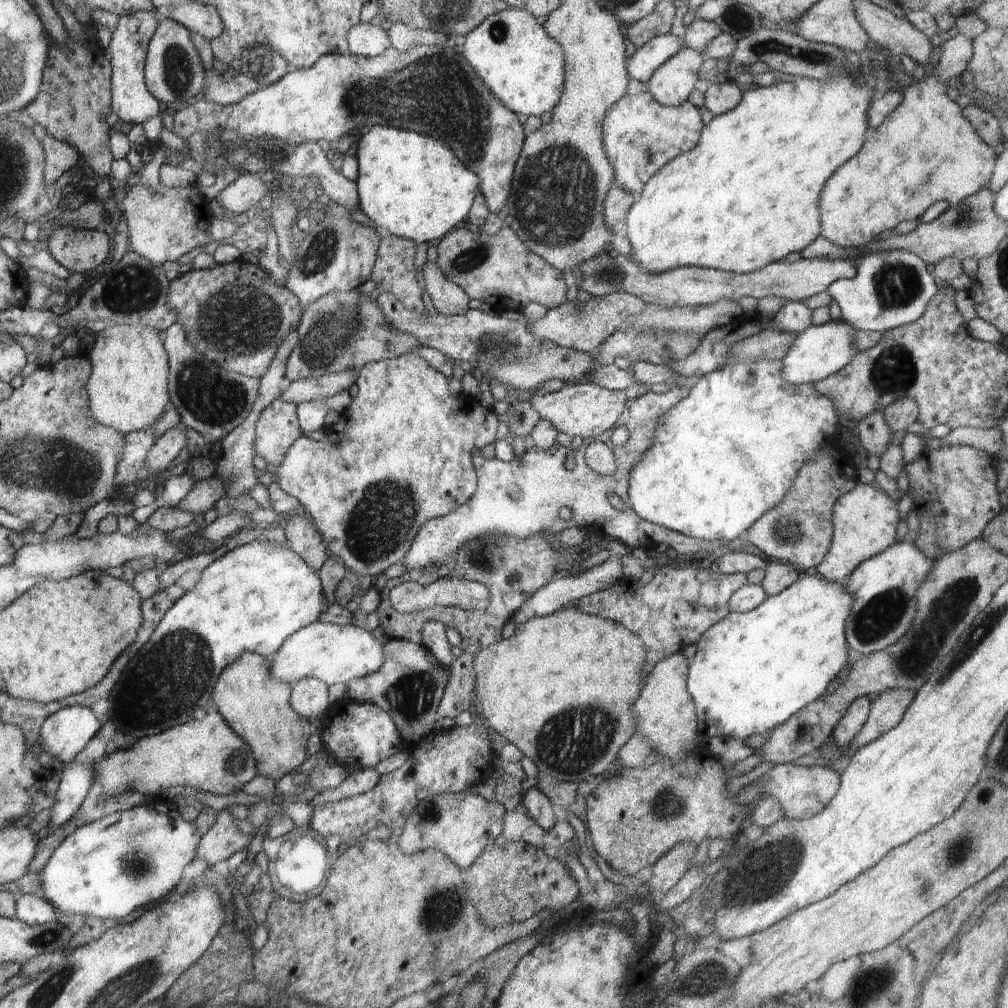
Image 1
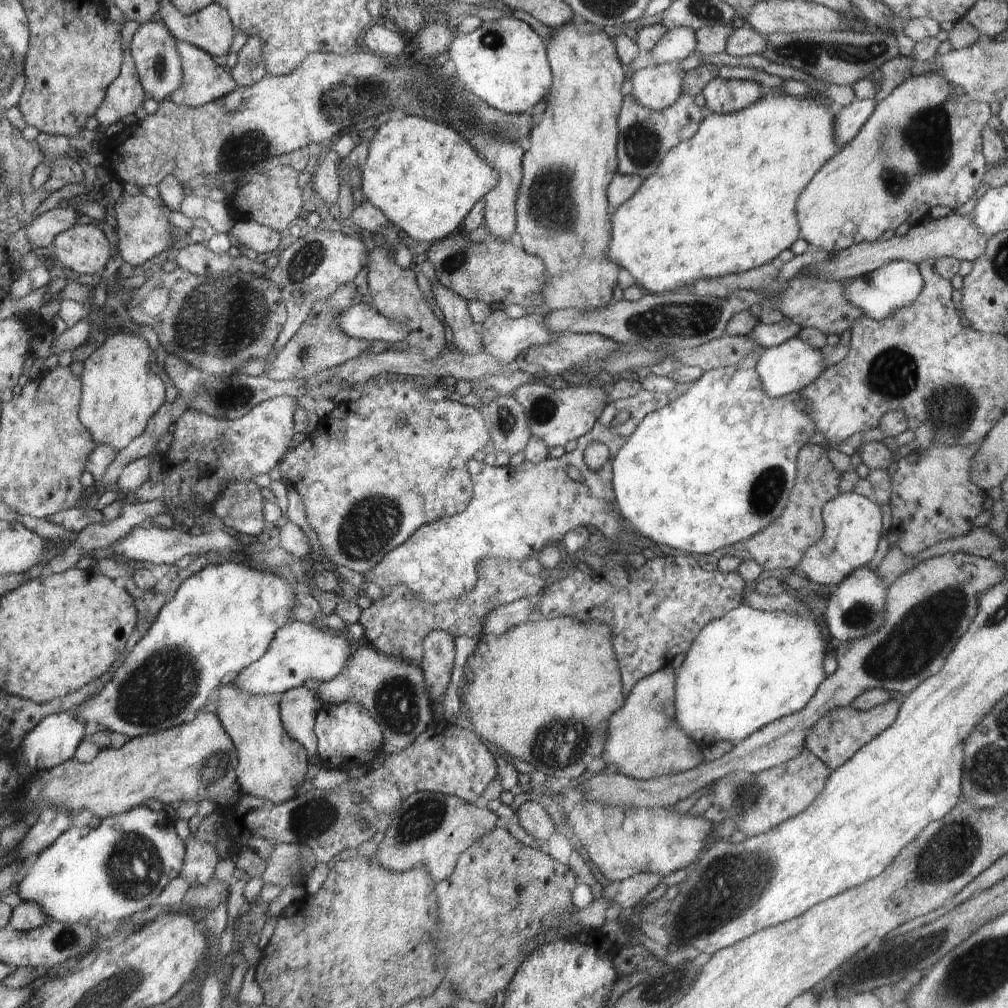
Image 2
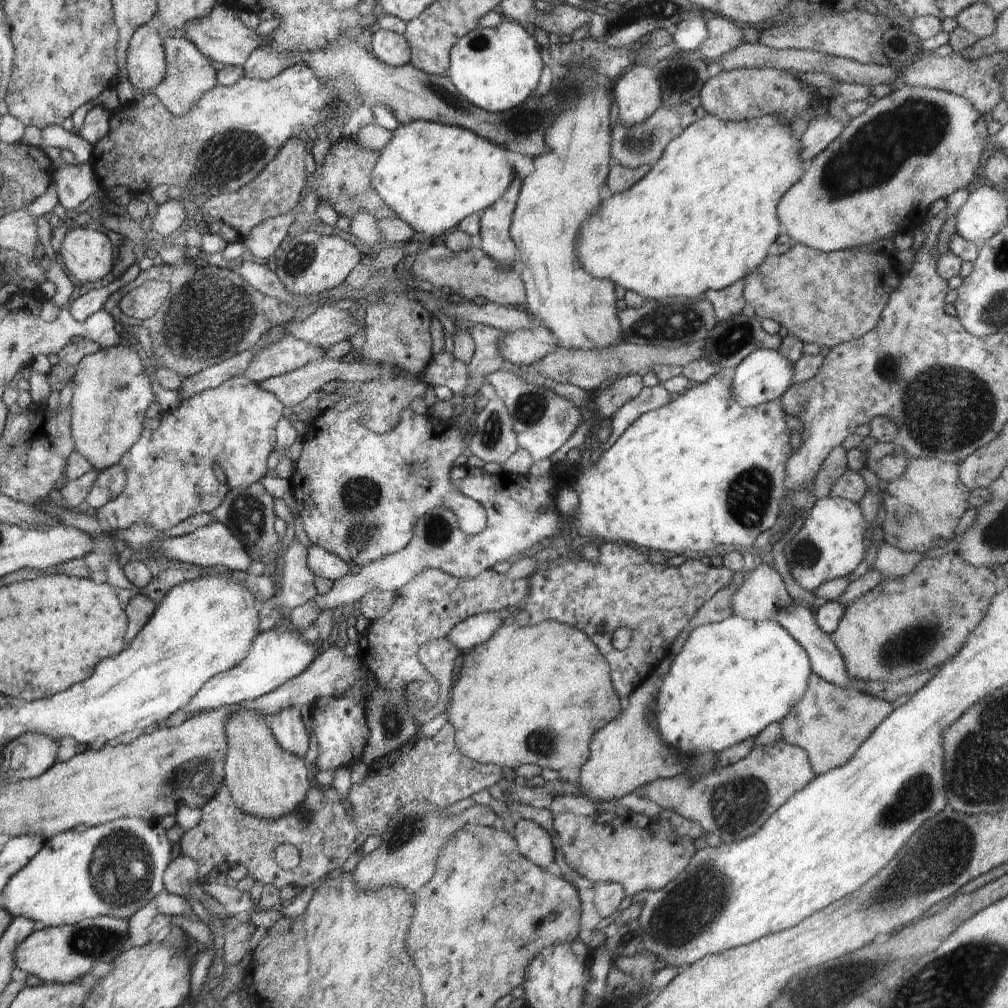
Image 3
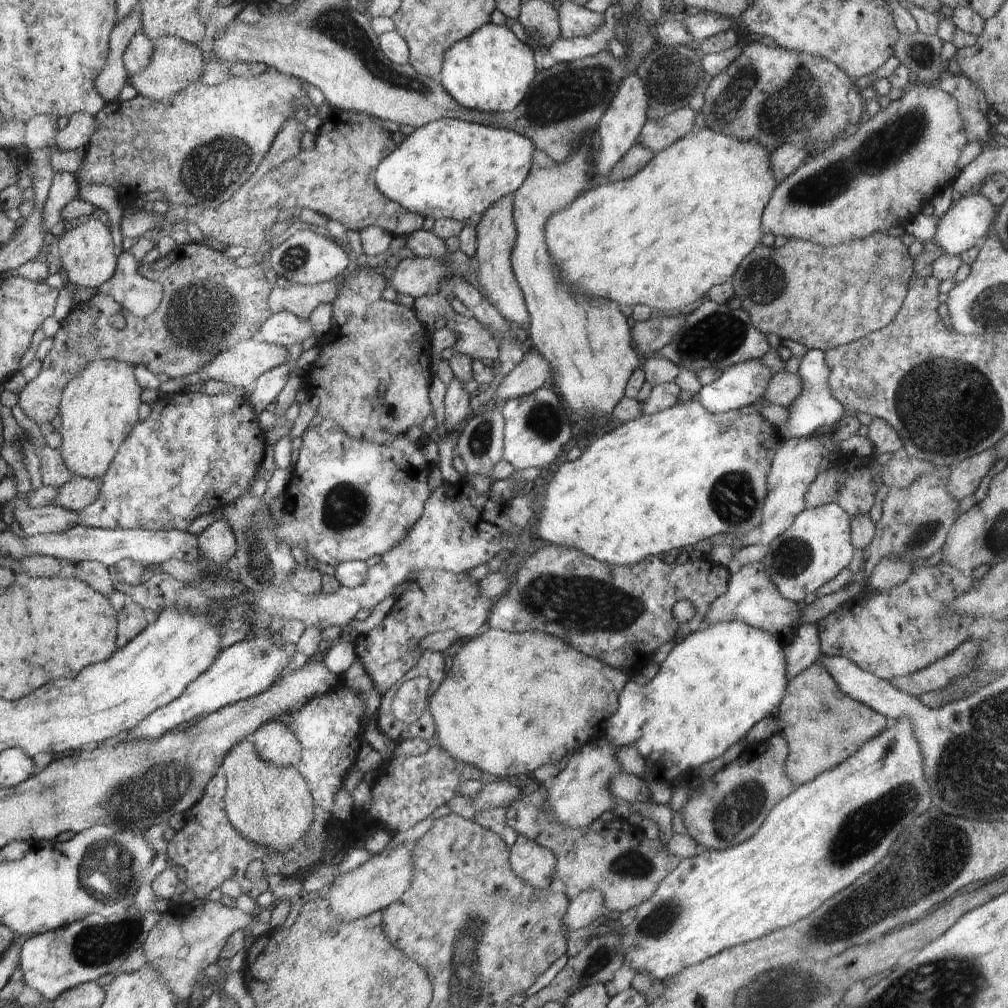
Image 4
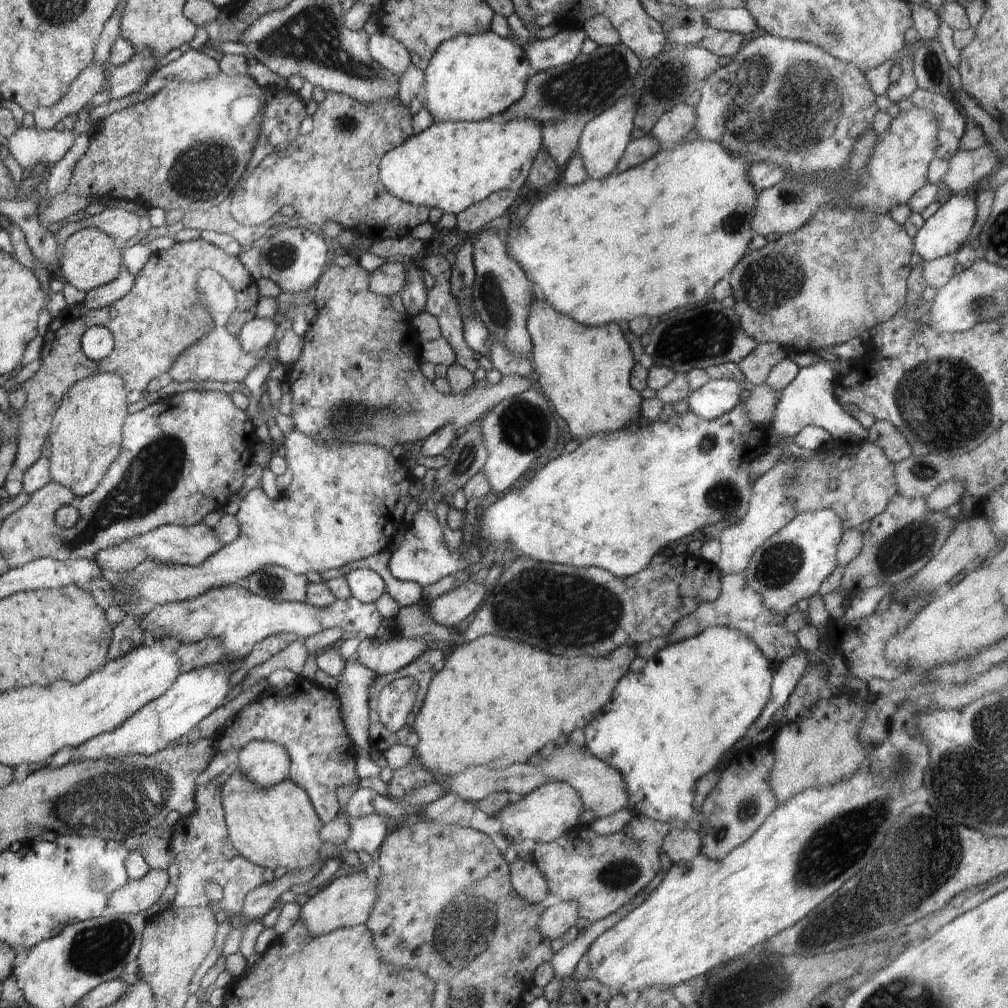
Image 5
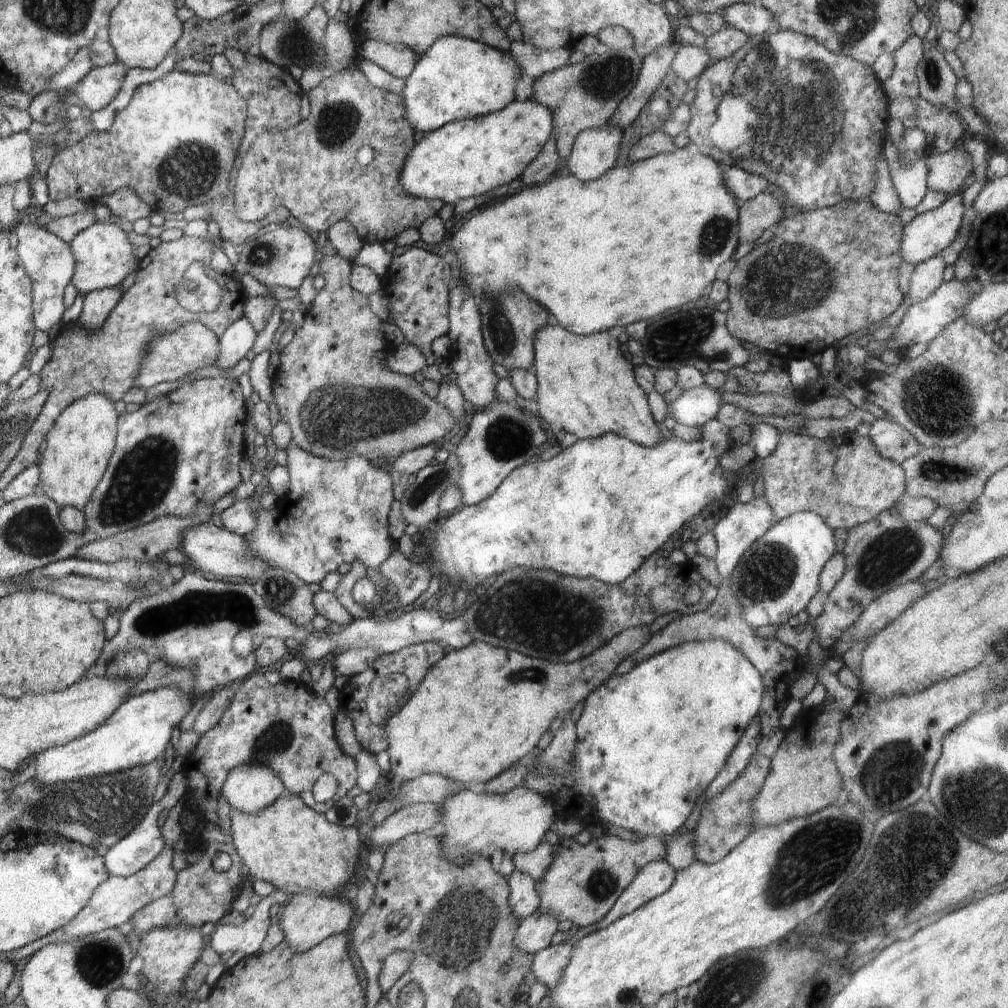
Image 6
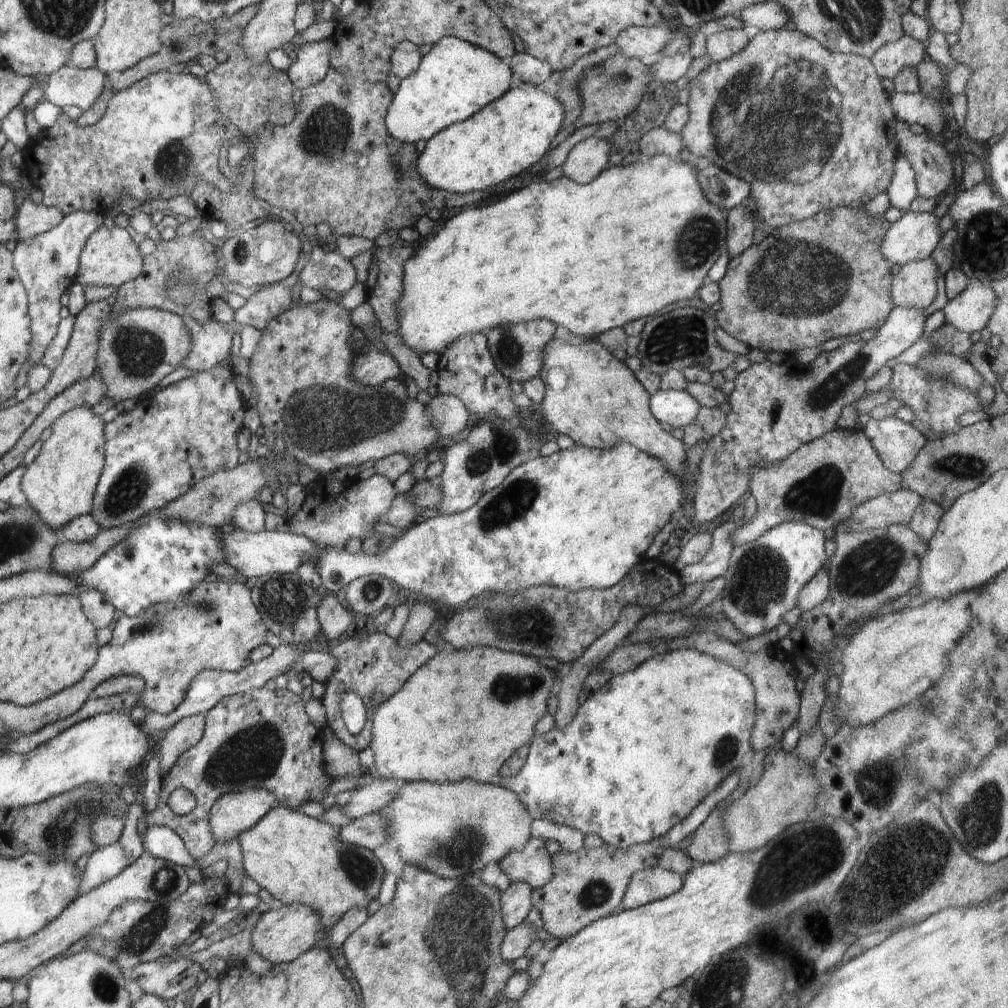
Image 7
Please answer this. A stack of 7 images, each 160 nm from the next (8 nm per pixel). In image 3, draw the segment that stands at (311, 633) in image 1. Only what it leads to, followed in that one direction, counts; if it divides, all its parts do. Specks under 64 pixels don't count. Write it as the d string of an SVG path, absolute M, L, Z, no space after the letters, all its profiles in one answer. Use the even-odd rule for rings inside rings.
M287 621L259 633L247 658L230 671L220 673L203 684L200 692L192 698L192 704L185 707L185 712L192 716L221 707L234 707L248 700L252 702L302 675L315 662L320 648L317 643L304 641L300 635Z

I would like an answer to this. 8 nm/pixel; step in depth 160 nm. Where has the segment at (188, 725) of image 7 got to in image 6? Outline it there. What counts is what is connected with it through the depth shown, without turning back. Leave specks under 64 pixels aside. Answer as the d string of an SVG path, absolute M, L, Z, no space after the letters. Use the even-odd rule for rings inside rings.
M242 681L215 690L210 701L206 703L202 712L197 716L192 730L203 736L207 730L216 726L223 717L232 695L239 689L240 684L242 684Z

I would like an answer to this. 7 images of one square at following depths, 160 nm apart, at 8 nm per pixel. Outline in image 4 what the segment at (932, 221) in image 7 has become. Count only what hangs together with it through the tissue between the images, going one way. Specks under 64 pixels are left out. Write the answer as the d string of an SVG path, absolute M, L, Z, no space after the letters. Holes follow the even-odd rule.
M978 189L956 196L954 203L939 220L933 241L948 255L959 255L969 248L980 246L993 230L992 226L996 220L997 211L995 204Z

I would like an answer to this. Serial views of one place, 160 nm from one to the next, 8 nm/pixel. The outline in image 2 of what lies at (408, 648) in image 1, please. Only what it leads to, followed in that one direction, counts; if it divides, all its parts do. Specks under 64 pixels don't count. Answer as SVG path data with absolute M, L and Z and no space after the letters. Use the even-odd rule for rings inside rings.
M356 646L349 668L339 673L335 679L320 683L311 680L305 685L312 689L317 696L320 696L326 706L334 703L360 703L364 708L367 708L382 726L384 732L383 752L397 753L406 750L408 745L412 744L413 740L416 740L418 735L426 730L430 722L435 720L435 712L431 709L429 694L425 693L425 678L420 664L411 663L394 655L387 655L384 651L376 650L374 647L368 646L359 650Z

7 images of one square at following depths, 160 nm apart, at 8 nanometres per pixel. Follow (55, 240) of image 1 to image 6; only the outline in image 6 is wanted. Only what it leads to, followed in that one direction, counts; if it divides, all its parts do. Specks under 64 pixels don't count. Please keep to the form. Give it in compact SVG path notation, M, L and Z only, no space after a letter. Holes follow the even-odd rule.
M96 221L71 240L71 251L76 259L75 278L72 284L78 293L86 294L98 289L114 288L120 285L132 271L136 272L138 260L132 256L132 244L114 222Z

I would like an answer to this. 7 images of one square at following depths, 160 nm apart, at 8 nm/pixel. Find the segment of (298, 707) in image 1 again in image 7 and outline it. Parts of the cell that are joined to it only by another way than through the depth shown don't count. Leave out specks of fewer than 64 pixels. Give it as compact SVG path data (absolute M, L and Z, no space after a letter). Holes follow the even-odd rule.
M262 787L223 794L210 816L215 839L218 842L235 838L254 827L278 804L277 796Z

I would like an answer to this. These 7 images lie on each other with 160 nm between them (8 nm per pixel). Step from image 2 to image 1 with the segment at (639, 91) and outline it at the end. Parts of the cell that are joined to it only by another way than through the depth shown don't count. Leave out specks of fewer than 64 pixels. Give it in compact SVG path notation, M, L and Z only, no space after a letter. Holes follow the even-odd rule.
M684 46L651 74L647 82L650 94L667 107L682 104L694 90L694 84L699 80L699 70L704 60L704 56L697 50Z

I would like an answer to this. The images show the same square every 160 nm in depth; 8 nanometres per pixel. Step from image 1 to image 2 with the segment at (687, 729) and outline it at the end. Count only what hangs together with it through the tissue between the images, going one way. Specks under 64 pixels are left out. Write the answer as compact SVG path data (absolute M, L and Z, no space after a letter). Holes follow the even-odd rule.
M668 664L655 673L640 679L625 697L624 704L608 720L609 730L603 759L607 764L615 764L617 772L635 779L653 779L696 768L704 762L703 749L700 748L680 727L675 719L676 677L672 665Z

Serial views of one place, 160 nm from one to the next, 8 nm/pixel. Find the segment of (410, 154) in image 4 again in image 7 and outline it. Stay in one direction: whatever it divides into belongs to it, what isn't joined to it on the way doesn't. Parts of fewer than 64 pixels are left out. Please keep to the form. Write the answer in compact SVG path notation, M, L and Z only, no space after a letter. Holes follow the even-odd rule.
M524 83L522 88L505 92L494 104L435 134L418 154L415 169L430 187L459 193L495 188L512 176L530 169L548 152L561 128L563 107L538 85Z

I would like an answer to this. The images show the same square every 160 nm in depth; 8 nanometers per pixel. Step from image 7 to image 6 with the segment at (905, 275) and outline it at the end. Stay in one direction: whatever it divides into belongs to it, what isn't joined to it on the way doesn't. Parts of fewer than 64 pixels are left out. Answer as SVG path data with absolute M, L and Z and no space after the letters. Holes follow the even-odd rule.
M941 254L915 265L906 297L910 297L913 302L928 298L943 283L942 276L946 266Z

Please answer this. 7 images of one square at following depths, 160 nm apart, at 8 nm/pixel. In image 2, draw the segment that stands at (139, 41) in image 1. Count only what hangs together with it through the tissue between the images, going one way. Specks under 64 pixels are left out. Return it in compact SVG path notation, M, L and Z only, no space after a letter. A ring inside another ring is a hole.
M124 47L122 74L110 85L103 104L96 111L101 128L103 126L108 128L111 124L122 120L124 116L135 113L146 99L147 95L139 79L131 50Z

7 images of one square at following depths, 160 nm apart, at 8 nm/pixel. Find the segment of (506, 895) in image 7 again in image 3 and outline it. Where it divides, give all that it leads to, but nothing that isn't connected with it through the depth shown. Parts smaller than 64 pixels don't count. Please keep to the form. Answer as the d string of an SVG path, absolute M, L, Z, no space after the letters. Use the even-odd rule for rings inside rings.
M521 818L512 829L512 834L519 853L534 864L546 868L555 859L552 837L539 824Z

